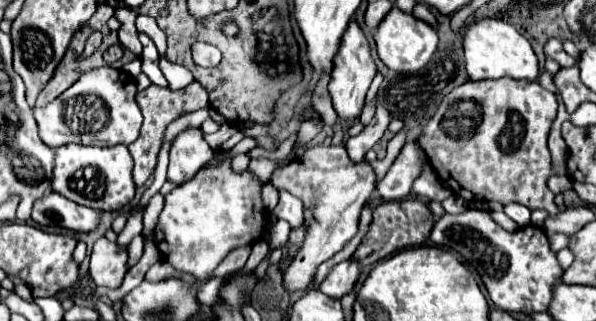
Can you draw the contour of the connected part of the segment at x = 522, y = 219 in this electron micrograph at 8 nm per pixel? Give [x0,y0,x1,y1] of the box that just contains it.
[504,204,530,226]

